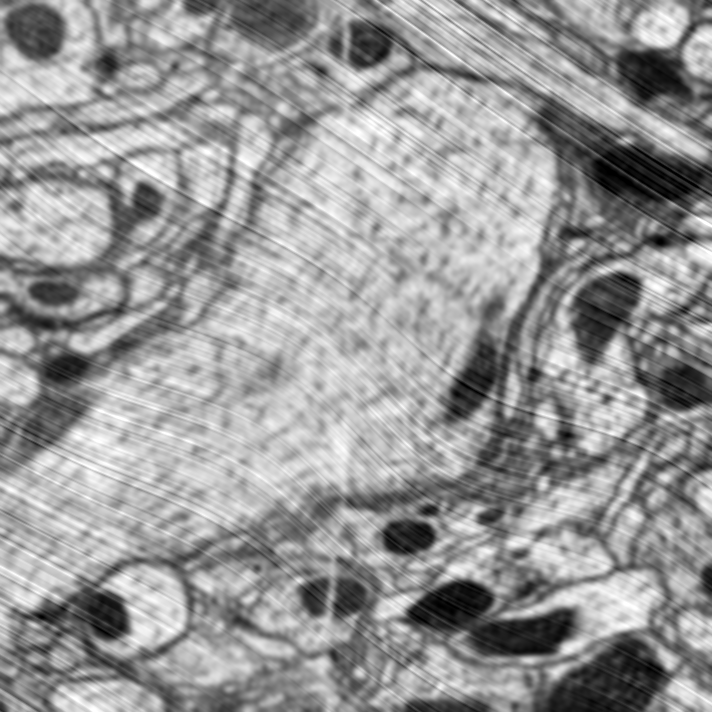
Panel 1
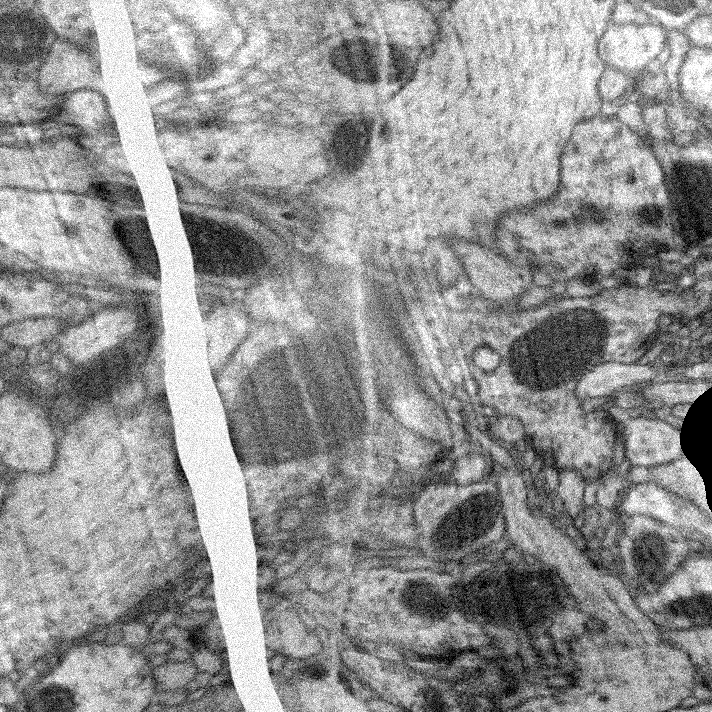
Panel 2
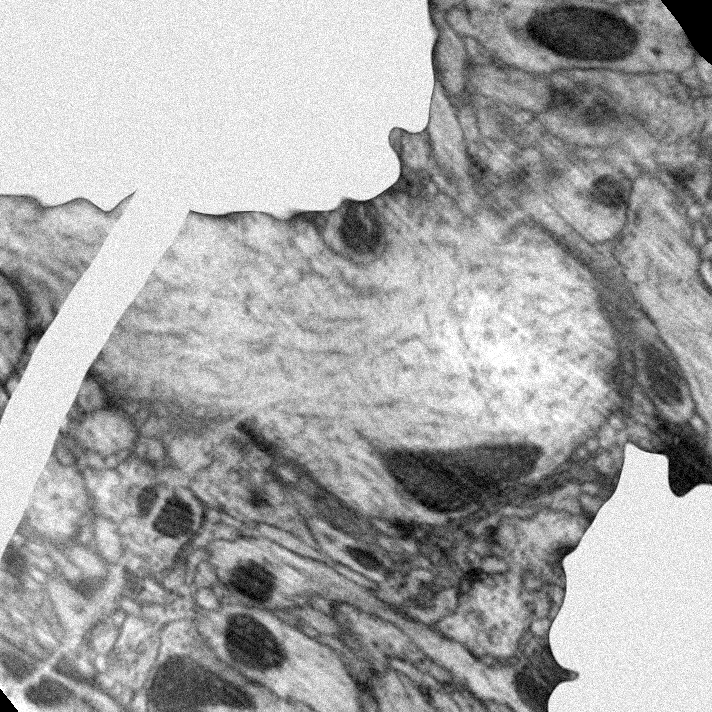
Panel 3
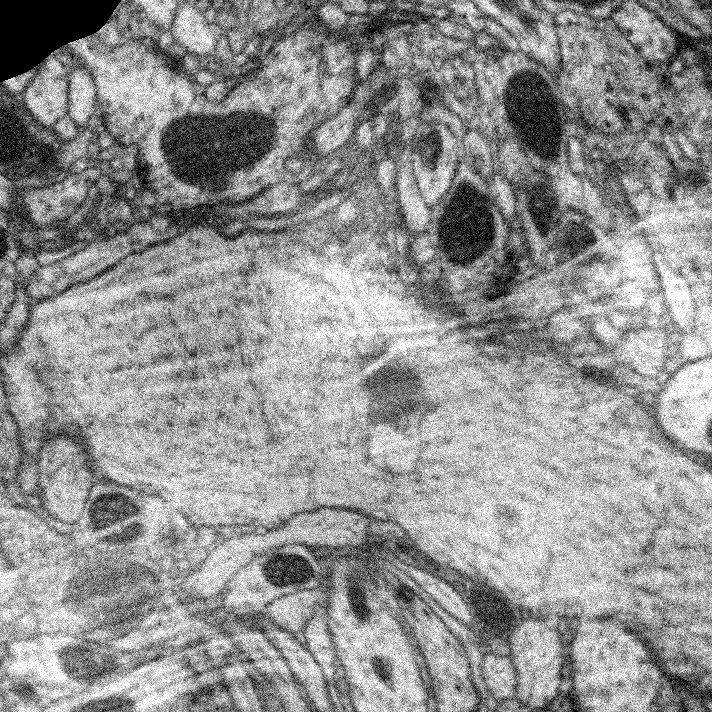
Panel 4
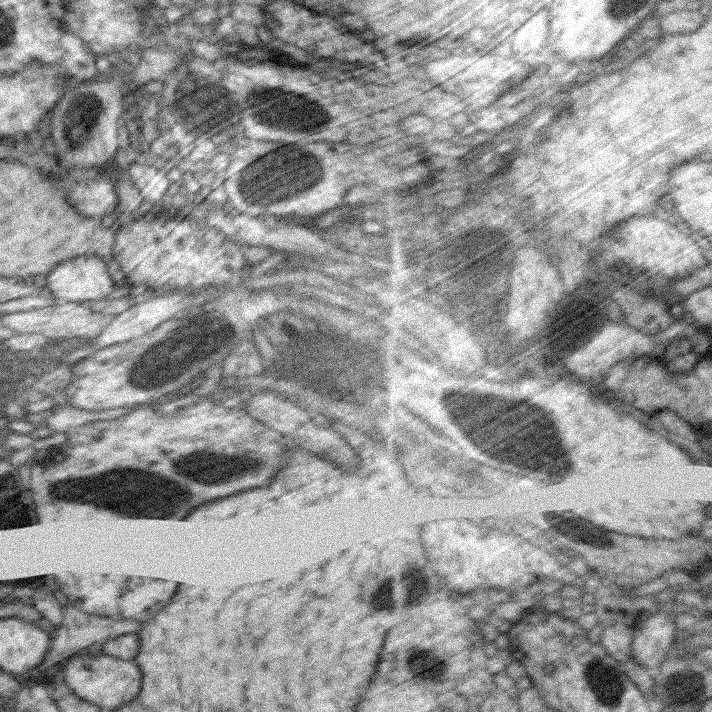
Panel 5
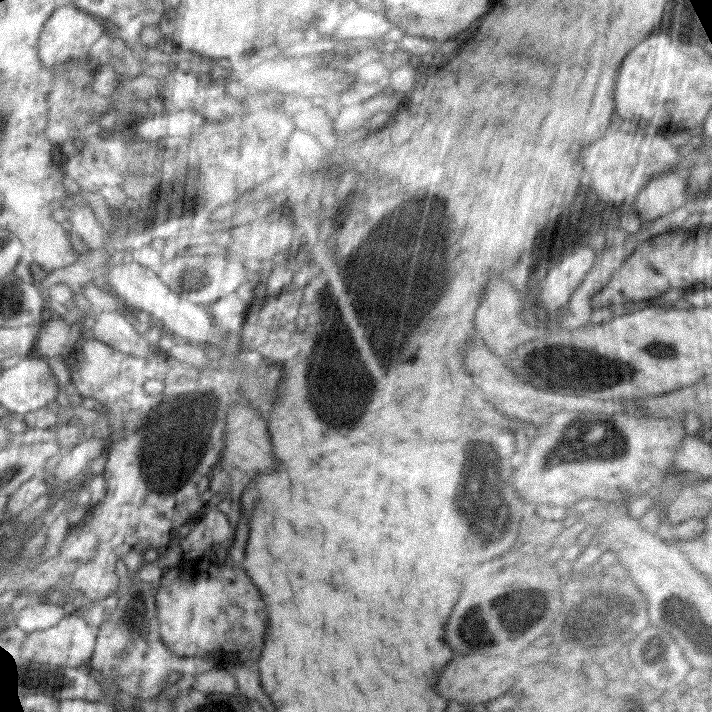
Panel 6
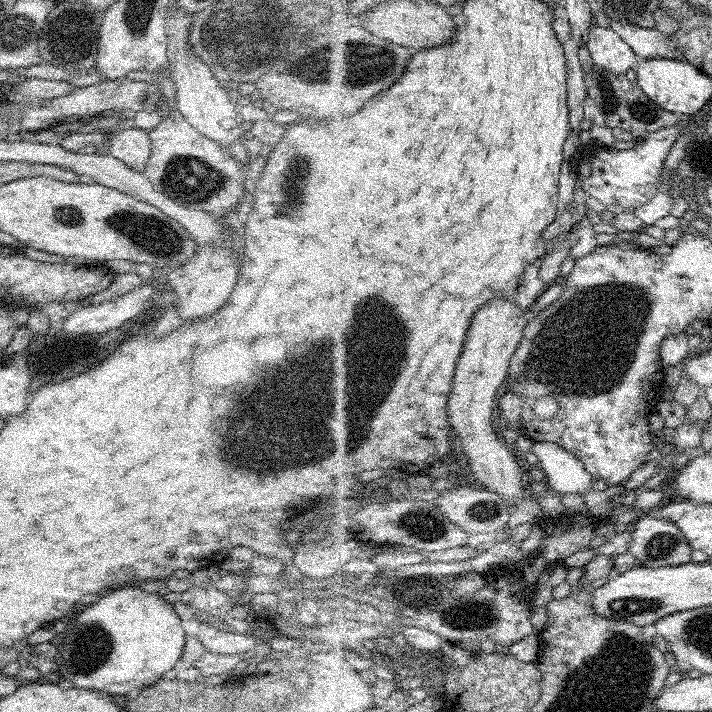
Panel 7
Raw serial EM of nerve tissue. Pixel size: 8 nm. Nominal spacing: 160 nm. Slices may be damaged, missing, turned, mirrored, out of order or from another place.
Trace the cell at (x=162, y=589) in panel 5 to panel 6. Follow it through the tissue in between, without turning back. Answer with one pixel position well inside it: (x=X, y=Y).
(x=215, y=612)

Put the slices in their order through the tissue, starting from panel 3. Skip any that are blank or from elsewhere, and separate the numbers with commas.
3, 1, 4, 7, 6, 2, 5

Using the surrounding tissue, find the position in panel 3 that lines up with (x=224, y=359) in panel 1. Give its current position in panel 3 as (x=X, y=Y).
(x=299, y=287)

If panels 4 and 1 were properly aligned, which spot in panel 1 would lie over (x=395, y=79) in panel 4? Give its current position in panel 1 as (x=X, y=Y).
(x=556, y=488)

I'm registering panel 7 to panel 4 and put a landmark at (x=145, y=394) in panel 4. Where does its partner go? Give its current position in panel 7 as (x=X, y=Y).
(x=466, y=155)

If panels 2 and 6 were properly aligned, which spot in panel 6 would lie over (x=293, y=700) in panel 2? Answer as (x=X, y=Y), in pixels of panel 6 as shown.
(x=264, y=8)

